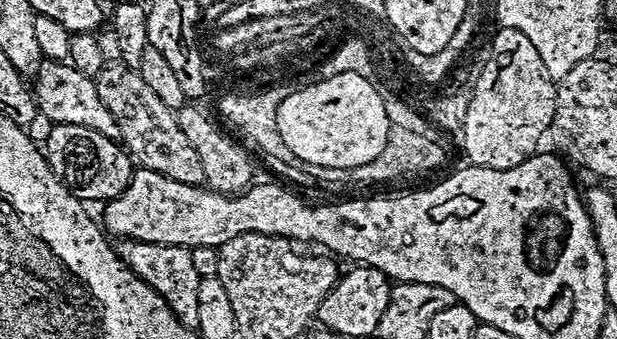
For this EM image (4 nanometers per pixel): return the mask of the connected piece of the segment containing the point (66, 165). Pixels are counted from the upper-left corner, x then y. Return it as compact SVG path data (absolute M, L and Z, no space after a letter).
M71 124L53 125L53 130L48 134L48 146L46 145L46 157L53 167L58 168L58 173L65 186L85 203L107 203L109 198L116 198L132 182L134 165L132 158L112 138L107 138L96 126L74 126Z

